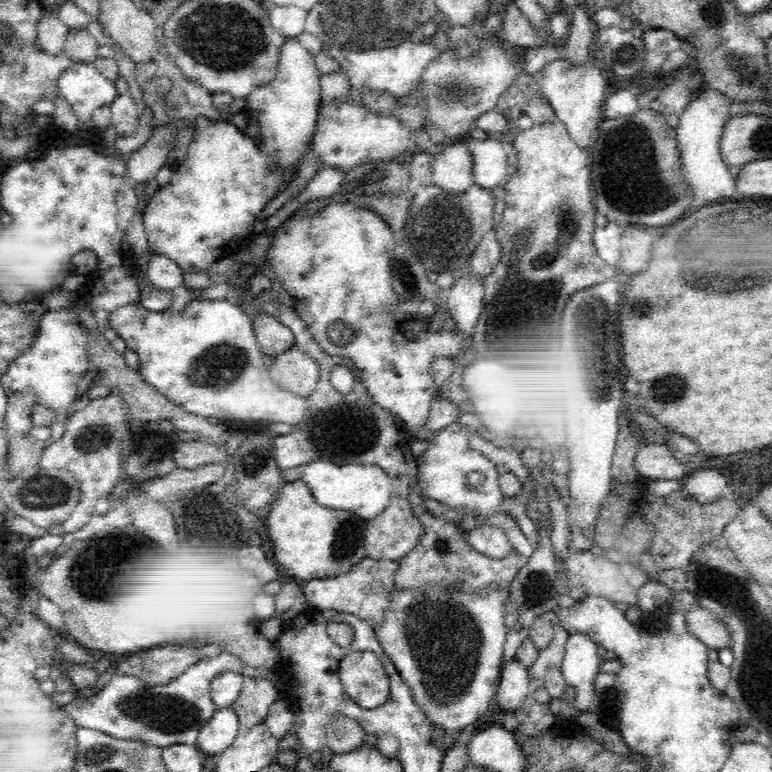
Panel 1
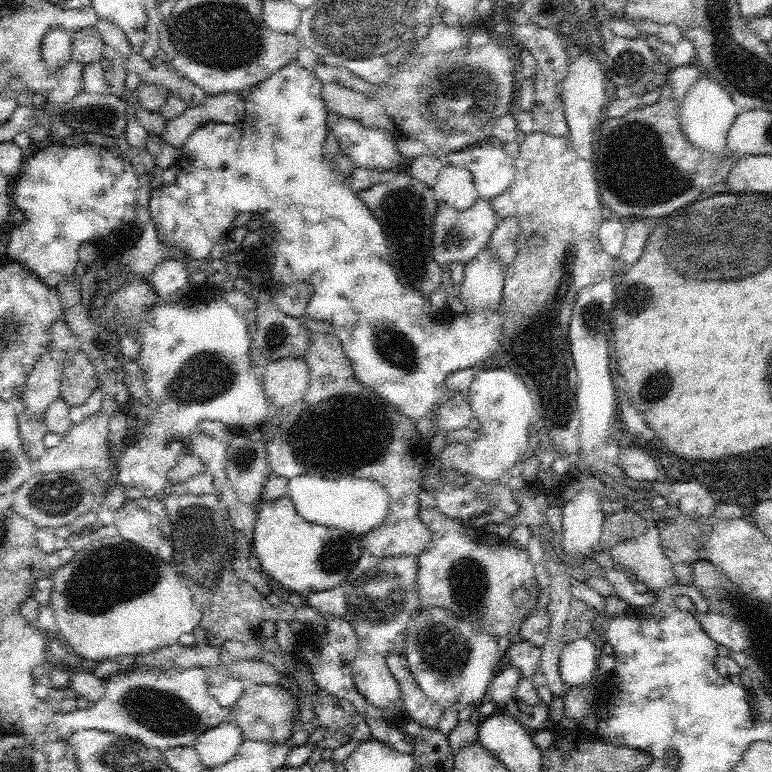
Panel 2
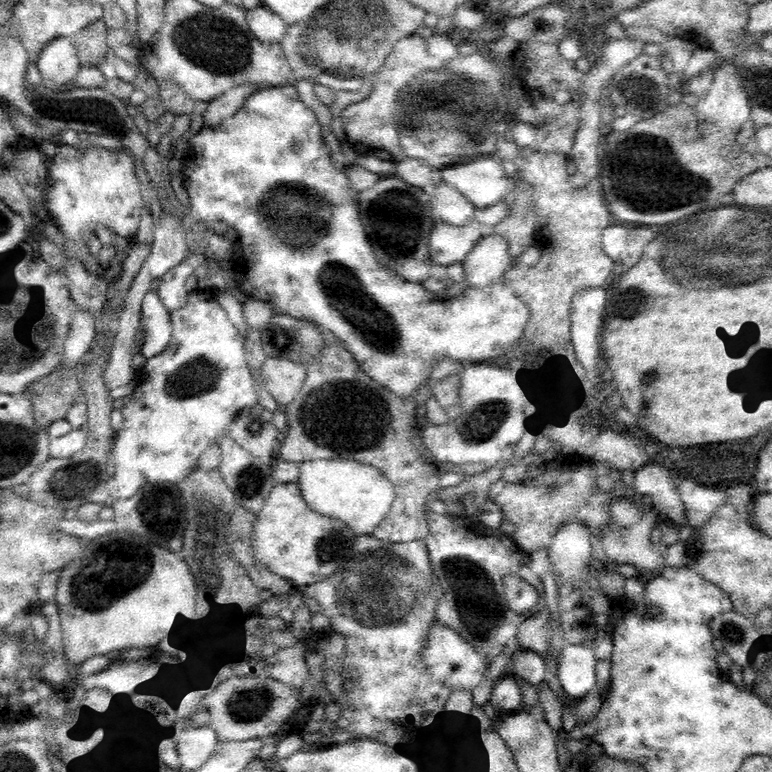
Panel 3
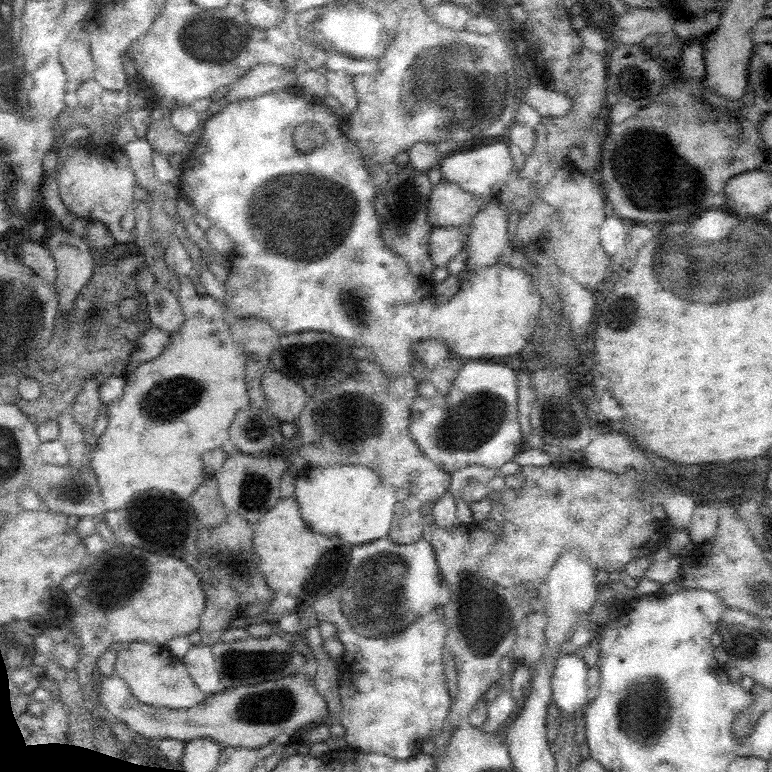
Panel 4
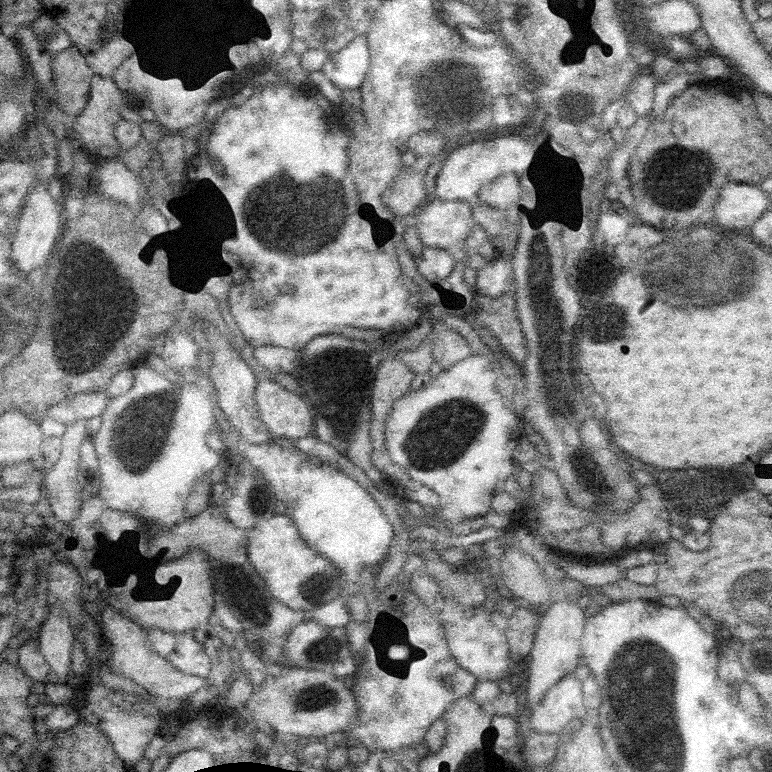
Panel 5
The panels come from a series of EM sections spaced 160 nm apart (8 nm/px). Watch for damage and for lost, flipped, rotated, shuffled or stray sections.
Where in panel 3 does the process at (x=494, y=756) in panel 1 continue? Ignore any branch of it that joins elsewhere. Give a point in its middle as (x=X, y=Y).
(x=532, y=741)

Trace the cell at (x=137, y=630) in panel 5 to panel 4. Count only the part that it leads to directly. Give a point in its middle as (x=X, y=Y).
(x=158, y=678)

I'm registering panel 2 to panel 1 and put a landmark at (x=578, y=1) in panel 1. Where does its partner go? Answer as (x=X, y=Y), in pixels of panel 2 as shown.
(x=578, y=6)

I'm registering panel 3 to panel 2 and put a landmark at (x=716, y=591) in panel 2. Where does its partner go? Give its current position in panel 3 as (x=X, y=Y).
(x=712, y=584)

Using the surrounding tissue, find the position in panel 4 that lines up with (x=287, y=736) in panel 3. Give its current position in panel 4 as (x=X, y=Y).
(x=295, y=742)

